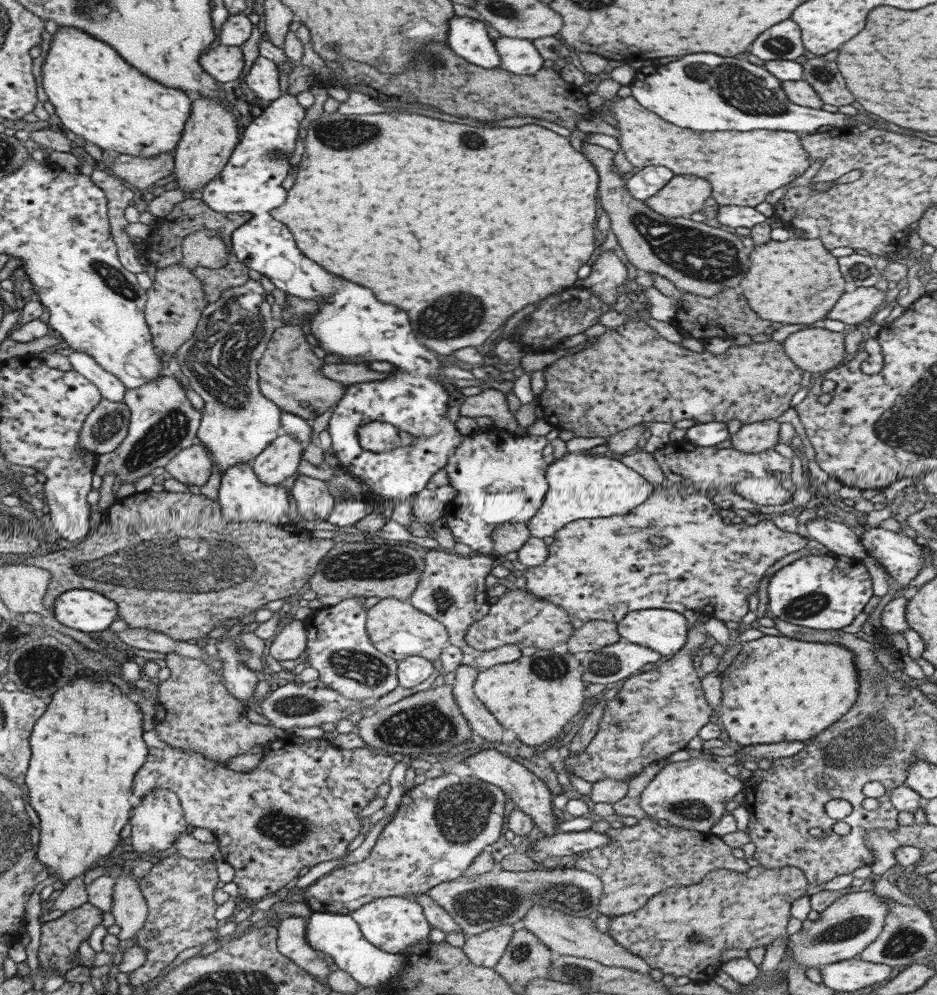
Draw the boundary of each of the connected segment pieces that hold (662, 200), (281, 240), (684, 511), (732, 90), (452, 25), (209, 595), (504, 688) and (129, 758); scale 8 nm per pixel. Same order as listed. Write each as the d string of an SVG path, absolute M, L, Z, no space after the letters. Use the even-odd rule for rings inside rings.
M674 175L666 186L663 186L650 199L646 199L644 203L666 218L687 217L694 212L701 212L705 207L704 202L711 197L711 194L712 187L707 180L694 175Z
M290 92L278 97L269 105L245 129L244 137L239 140L226 166L203 188L198 197L216 212L226 215L240 213L248 216L248 220L231 234L229 246L232 257L236 257L248 268L266 276L276 288L284 290L286 294L294 295L298 299L316 299L321 304L316 315L310 318L310 328L311 334L317 338L320 348L326 354L339 357L341 363L344 364L369 365L374 361L381 361L388 362L398 369L390 373L390 377L384 381L355 383L348 386L344 397L333 409L327 431L332 439L332 449L340 462L339 468L359 477L366 486L369 486L374 497L389 502L412 500L418 492L426 488L426 484L430 482L435 472L444 469L452 452L460 448L464 435L456 429L454 423L446 419L446 406L453 388L444 382L433 380L434 376L442 376L438 373L438 369L442 367L439 356L416 341L414 330L404 310L378 302L368 288L362 288L334 274L328 274L322 266L314 264L300 252L288 227L271 215L271 210L278 208L286 200L287 190L281 184L288 175L290 158L296 148L295 140L298 137L300 122L307 110L296 101L296 94ZM376 421L390 423L398 431L409 432L413 436L413 441L409 445L384 453L362 449L359 443L359 428Z
M653 488L651 495L641 505L633 508L627 515L604 517L601 520L580 519L568 523L565 527L556 531L554 541L547 546L548 556L545 563L533 566L525 570L526 586L528 592L532 596L536 596L536 600L544 600L544 602L552 602L556 606L562 607L572 618L579 618L584 623L594 620L604 620L606 622L617 623L622 620L628 612L661 608L673 610L674 612L683 613L685 610L693 610L699 614L708 615L710 617L719 618L720 620L740 623L743 616L746 616L748 609L748 597L758 592L760 580L763 578L764 572L768 570L772 564L780 560L786 554L792 554L801 548L804 548L809 541L805 532L786 532L778 528L773 521L762 520L756 525L746 525L744 522L734 524L726 524L722 520L722 513L715 509L715 504L711 501L714 495L712 490L696 490L686 489L685 492L673 490L672 488ZM650 536L662 536L668 540L668 544L664 547L655 547L650 543Z
M710 52L688 54L666 66L656 66L650 74L638 72L636 80L629 87L631 95L648 111L680 128L698 132L764 130L812 134L826 124L834 127L848 126L847 117L854 119L850 125L854 128L862 123L874 127L872 118L868 116L846 116L840 112L831 114L822 109L794 104L786 96L782 81L764 67L738 58L722 58ZM698 72L704 72L704 76L696 78Z
M454 15L449 22L447 44L458 56L478 67L500 67L499 54L486 29L487 26L478 19Z
M149 490L117 499L104 512L97 530L78 545L66 545L44 556L20 556L10 564L34 565L51 572L42 606L52 614L60 594L88 589L112 600L117 605L119 618L129 627L145 628L167 634L174 640L188 641L206 637L217 622L242 618L269 602L295 595L309 582L320 560L334 546L333 539L317 538L298 525L231 523L221 514L219 502L202 493Z
M562 643L552 650L539 650L532 656L522 655L514 662L479 672L473 689L502 727L516 732L524 744L538 748L544 742L559 738L564 724L580 712L586 685L579 656L570 654L567 644Z
M101 674L76 677L73 681L66 683L66 686L57 690L51 697L52 700L47 704L44 714L40 716L31 730L29 738L31 757L29 767L25 772L25 783L30 790L30 794L28 794L29 804L38 814L38 818L40 818L40 849L38 849L36 858L42 864L42 868L46 868L49 875L54 874L57 877L56 886L62 887L70 880L76 879L76 877L81 875L83 876L88 870L96 868L96 862L99 859L105 856L110 858L110 852L121 841L120 833L132 816L132 806L128 799L133 797L134 779L140 767L145 763L149 748L143 739L142 712L140 707L138 707L137 698L122 693L116 684L108 681Z

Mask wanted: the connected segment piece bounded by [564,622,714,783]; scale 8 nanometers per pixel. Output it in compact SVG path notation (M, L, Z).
M697 622L689 628L687 643L675 655L662 660L654 669L621 682L620 691L608 701L590 744L581 753L570 752L565 758L566 770L592 783L604 778L629 781L645 766L686 748L714 714L706 700L699 670L690 659L690 654L699 654L697 650L706 642L707 635L703 623Z

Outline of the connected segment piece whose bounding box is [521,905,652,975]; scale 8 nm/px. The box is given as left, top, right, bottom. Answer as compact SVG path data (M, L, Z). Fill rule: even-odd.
M533 906L525 914L521 926L532 932L542 944L546 945L554 954L575 956L583 959L596 960L604 966L616 966L635 970L640 974L650 975L651 966L627 948L617 944L609 934L604 934L589 917L570 916L548 908L547 906Z

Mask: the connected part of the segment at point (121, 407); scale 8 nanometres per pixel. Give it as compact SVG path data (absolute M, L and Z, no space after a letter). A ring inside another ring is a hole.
M103 398L86 417L79 445L88 456L102 456L116 451L127 437L131 412L124 402Z

